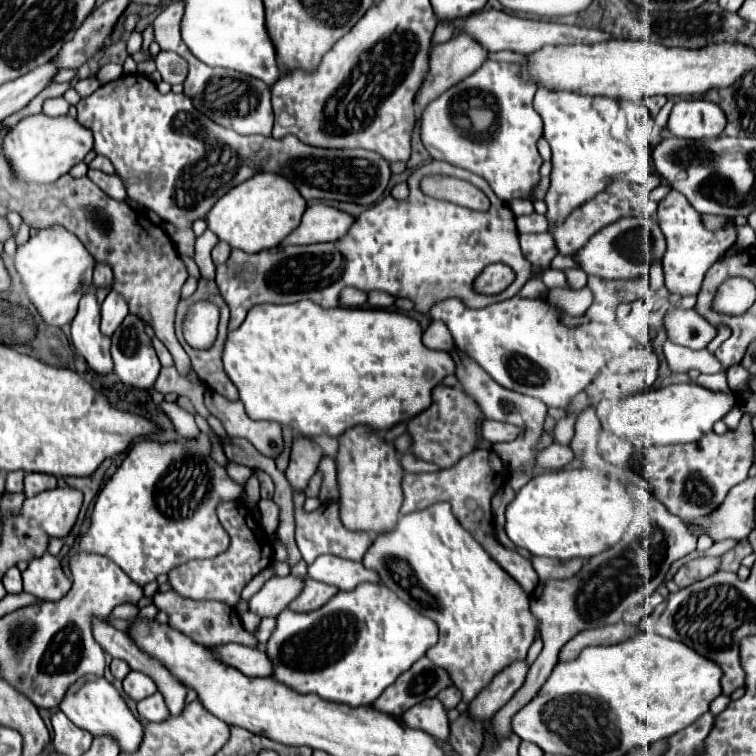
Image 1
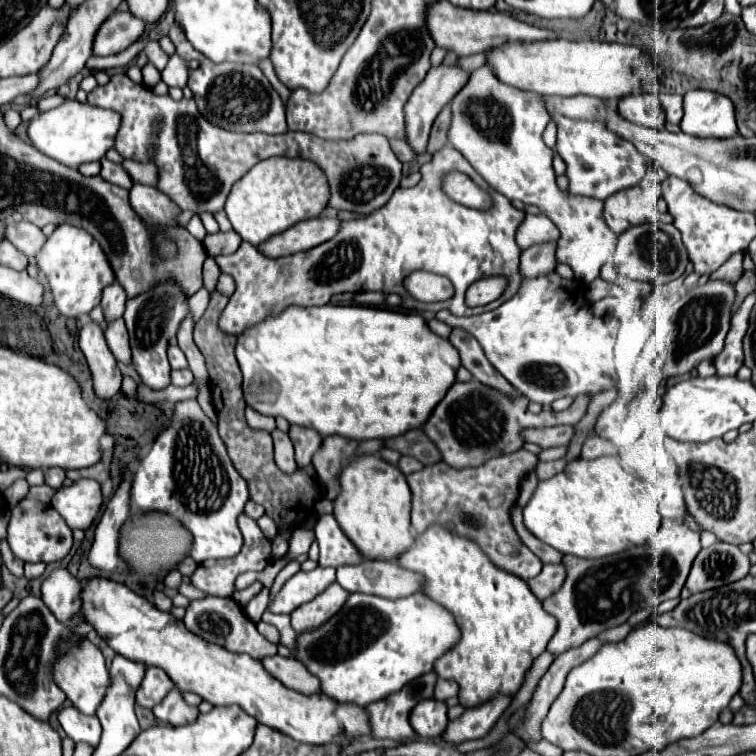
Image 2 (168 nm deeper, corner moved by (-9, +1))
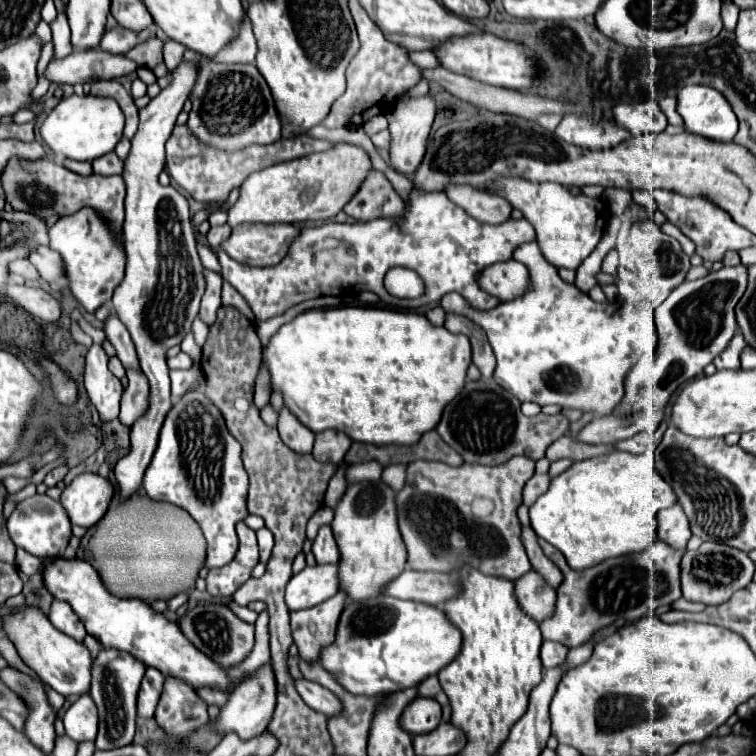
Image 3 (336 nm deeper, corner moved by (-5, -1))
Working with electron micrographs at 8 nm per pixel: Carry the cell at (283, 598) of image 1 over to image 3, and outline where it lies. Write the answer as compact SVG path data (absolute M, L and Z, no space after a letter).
M316 564L294 574L286 586L286 604L290 610L312 608L338 592L338 566Z

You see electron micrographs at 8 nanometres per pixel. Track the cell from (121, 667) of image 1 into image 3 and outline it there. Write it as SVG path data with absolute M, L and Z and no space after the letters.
M104 648L94 658L90 696L96 702L98 714L100 714L100 728L98 728L98 738L96 738L98 750L122 748L132 742L134 724L136 724L136 694L138 694L144 670L146 670L144 662L116 648Z

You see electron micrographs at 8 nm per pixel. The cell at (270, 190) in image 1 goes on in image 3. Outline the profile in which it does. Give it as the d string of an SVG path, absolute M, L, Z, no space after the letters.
M338 142L328 152L310 154L304 158L280 162L258 170L246 178L240 186L240 198L228 212L229 226L242 222L306 222L306 220L328 220L334 218L348 198L356 194L364 176L372 170L372 160L362 146Z

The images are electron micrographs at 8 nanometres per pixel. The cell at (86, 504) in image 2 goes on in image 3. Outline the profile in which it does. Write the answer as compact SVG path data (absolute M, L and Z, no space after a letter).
M80 474L76 476L62 492L60 502L64 504L72 524L78 526L94 526L114 496L114 486L110 480L102 478L100 474Z

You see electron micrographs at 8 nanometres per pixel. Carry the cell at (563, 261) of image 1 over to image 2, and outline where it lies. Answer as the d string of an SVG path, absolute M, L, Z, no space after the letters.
M482 66L472 72L468 84L452 98L450 108L452 108L452 122L448 128L448 142L456 150L460 150L460 154L464 154L464 158L476 168L476 172L486 182L490 182L492 188L504 194L508 200L522 200L524 204L540 206L544 214L560 230L560 246L556 250L556 260L562 264L568 264L574 270L576 280L584 284L590 284L592 280L596 280L600 274L600 268L606 264L608 256L614 252L618 236L602 220L602 206L604 206L602 200L570 198L558 188L554 168L552 168L554 152L542 140L542 132L550 122L550 114L544 110L544 98L532 92L516 90L514 86L500 82L492 74L490 66Z

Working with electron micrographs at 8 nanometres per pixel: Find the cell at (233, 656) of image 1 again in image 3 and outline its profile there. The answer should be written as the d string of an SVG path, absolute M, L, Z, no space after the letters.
M296 680L296 690L316 712L322 712L324 716L336 716L336 712L340 712L340 700L336 700L336 694L328 692L328 688L310 680Z

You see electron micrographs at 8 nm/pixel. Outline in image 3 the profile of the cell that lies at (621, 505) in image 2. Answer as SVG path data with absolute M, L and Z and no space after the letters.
M610 452L604 456L574 462L566 472L556 476L546 494L542 494L530 508L530 524L534 532L556 546L574 570L596 566L608 558L644 552L658 538L658 510L670 508L676 502L674 490L656 472L654 454Z

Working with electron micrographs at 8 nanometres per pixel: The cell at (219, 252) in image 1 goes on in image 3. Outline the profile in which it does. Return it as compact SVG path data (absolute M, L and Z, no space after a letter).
M228 224L210 228L210 230L208 230L208 234L206 234L206 240L208 240L210 248L212 248L212 250L218 250L218 246L220 246L228 236L230 236L230 232L232 232L232 228L230 228Z

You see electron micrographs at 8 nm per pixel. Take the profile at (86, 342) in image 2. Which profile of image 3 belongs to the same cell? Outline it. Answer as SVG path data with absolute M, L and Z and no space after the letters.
M92 344L86 354L84 384L90 402L96 406L100 420L110 422L118 416L118 402L122 396L122 382L108 370L108 356L100 344Z

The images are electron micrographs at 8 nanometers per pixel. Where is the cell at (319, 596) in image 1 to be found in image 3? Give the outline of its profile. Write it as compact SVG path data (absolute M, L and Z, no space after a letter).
M338 592L318 606L290 614L294 644L298 646L300 658L304 658L304 662L318 662L320 648L326 648L332 644L332 640L336 640L336 624L346 604L344 598L346 594Z

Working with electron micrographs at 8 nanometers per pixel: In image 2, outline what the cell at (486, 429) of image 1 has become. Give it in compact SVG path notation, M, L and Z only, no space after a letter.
M552 426L552 428L524 428L522 438L524 442L538 444L540 448L550 448L550 446L562 446L568 444L574 434L572 426Z

